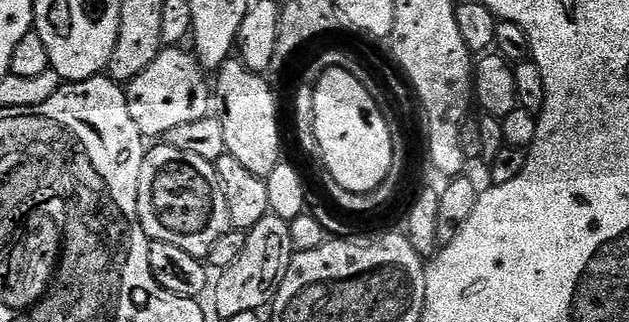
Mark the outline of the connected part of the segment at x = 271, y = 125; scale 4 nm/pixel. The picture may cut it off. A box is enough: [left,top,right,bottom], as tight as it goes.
[214,56,282,180]

